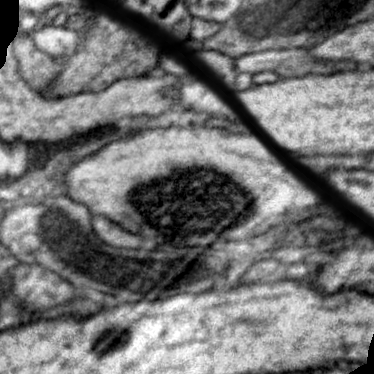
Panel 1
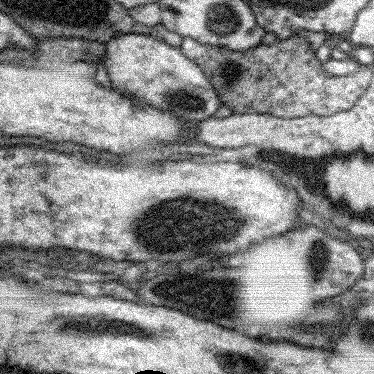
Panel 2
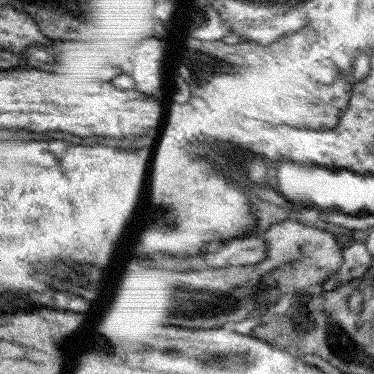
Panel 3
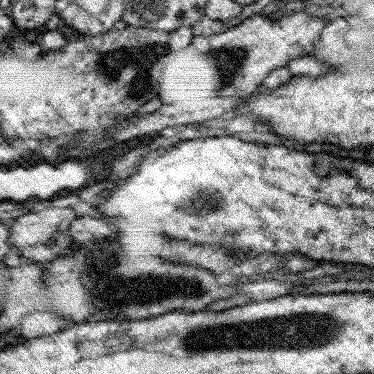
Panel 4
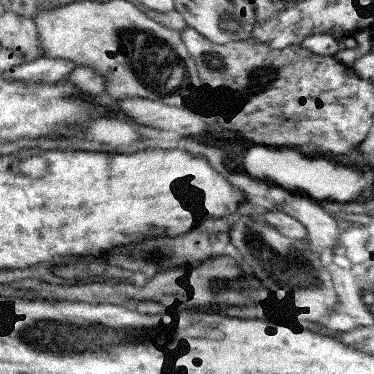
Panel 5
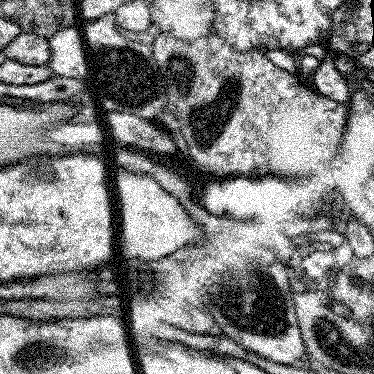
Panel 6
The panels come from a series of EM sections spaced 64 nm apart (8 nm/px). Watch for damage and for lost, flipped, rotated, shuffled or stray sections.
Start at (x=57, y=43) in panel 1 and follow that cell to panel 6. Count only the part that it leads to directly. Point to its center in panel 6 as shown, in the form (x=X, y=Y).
(x=330, y=83)

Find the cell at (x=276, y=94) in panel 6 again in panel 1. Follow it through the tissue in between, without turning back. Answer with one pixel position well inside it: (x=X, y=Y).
(x=121, y=43)

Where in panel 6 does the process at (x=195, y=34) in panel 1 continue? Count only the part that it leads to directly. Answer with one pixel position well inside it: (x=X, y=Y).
(x=134, y=16)

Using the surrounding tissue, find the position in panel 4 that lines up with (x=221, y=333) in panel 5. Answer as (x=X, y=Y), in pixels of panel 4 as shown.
(x=136, y=337)

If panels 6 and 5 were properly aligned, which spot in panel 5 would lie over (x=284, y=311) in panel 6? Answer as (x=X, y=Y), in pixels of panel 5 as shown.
(x=323, y=276)

